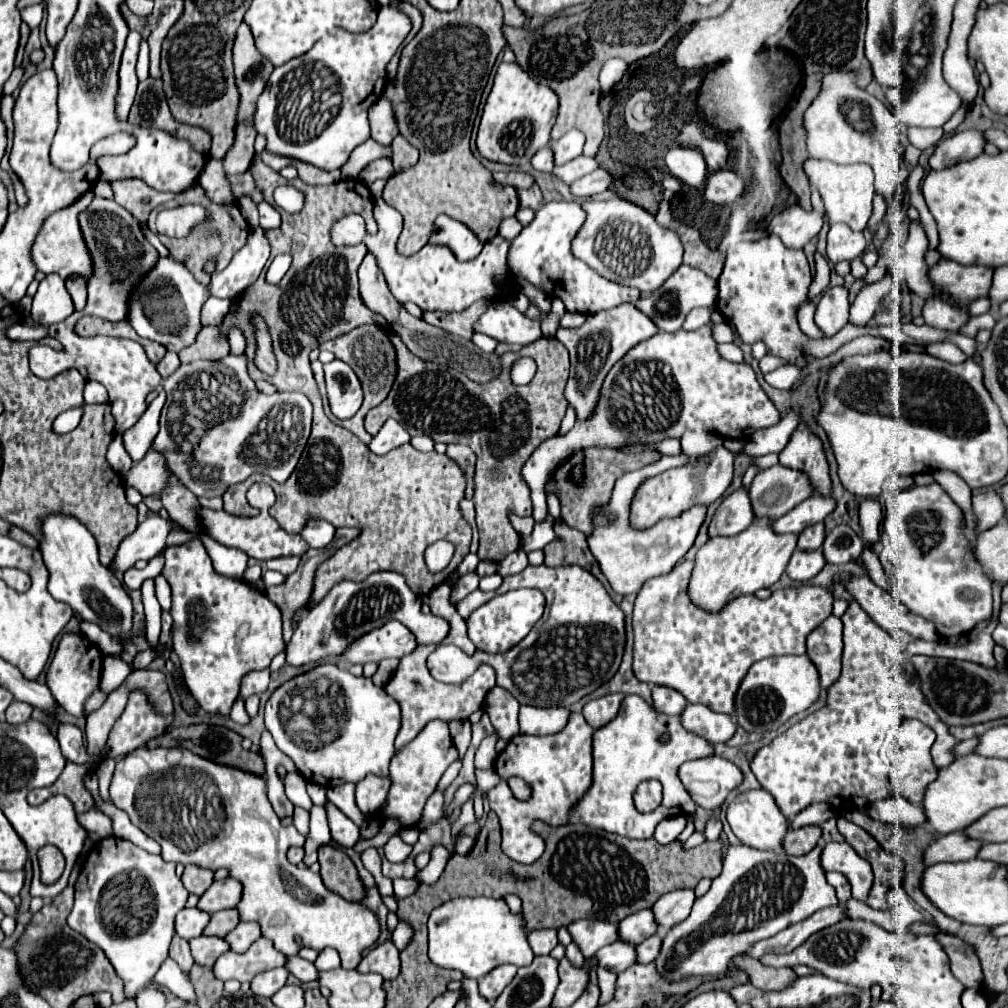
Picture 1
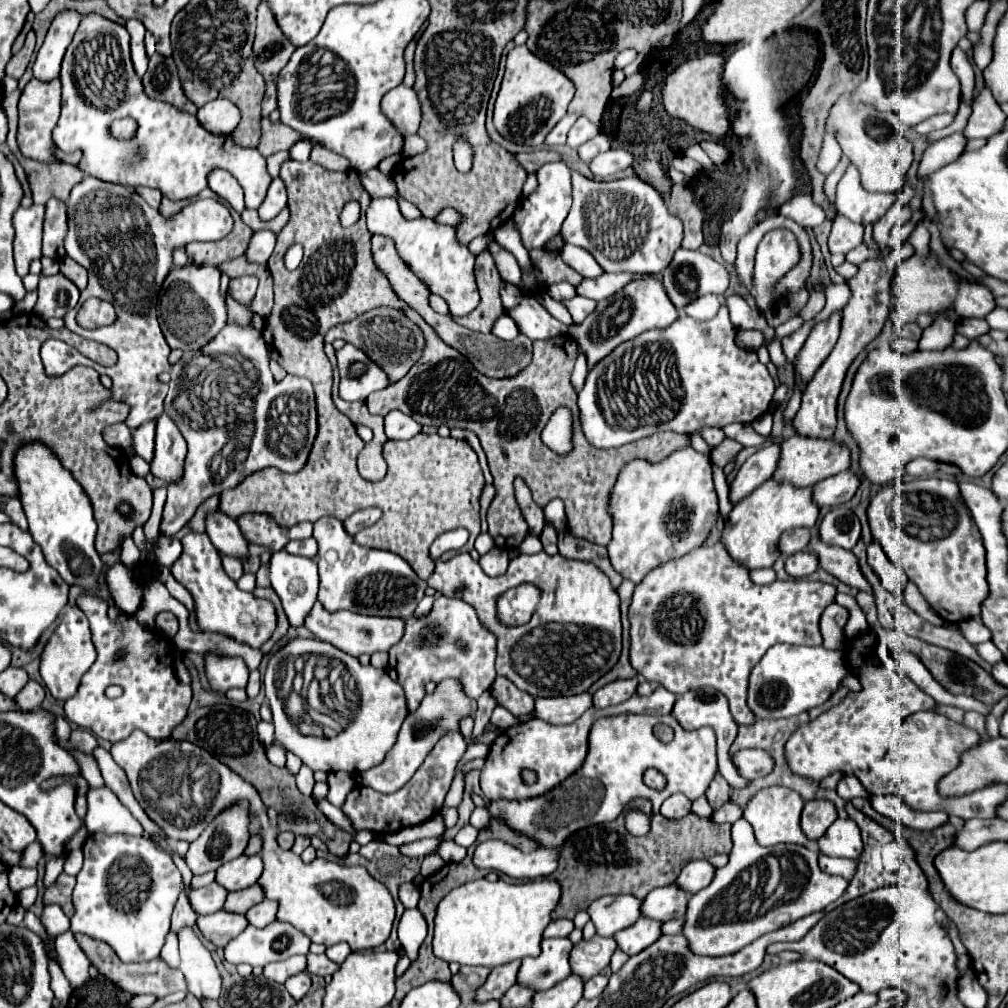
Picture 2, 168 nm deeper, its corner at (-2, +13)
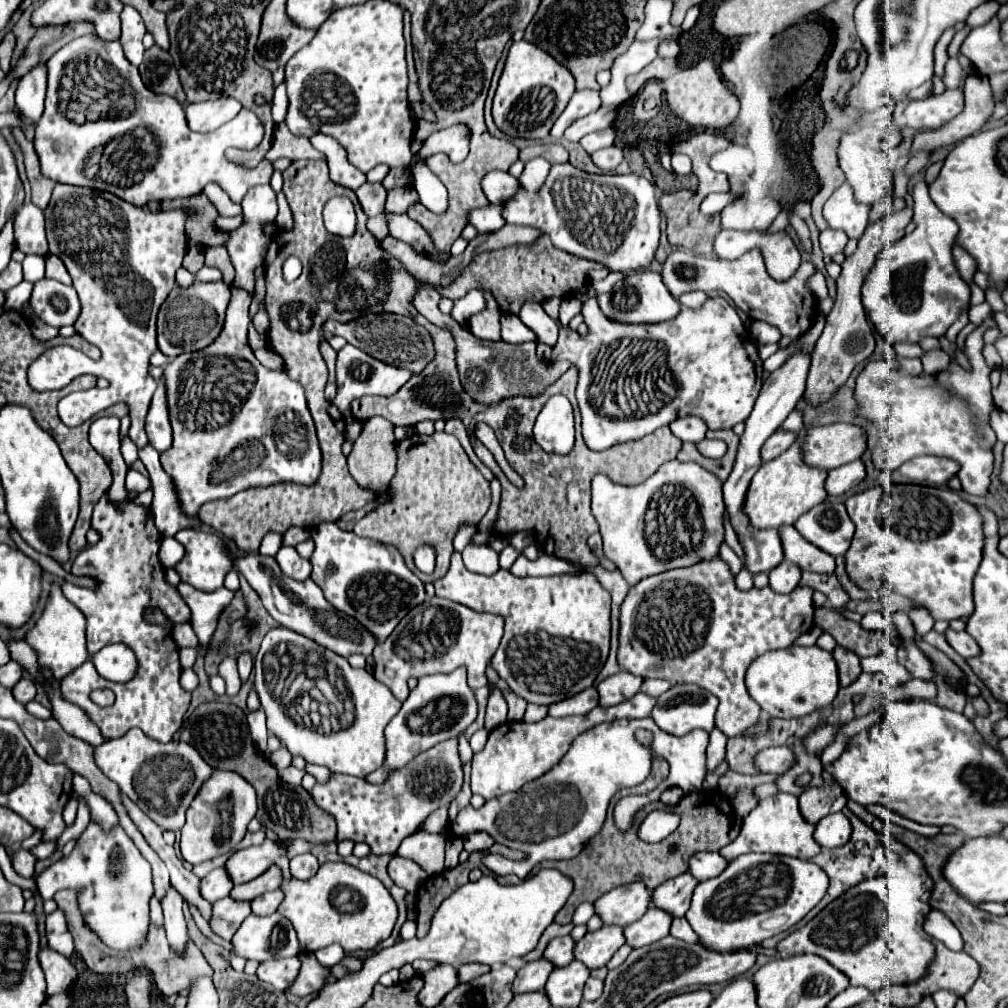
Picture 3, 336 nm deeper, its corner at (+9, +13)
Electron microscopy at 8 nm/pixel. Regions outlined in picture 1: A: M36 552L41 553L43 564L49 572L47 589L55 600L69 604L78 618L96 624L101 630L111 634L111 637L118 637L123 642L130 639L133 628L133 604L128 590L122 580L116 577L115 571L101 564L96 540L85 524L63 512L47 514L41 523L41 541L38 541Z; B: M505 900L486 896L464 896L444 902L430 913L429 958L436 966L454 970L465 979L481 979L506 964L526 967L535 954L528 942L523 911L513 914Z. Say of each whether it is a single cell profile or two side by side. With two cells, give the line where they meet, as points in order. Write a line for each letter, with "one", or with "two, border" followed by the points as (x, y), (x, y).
A: one
B: one

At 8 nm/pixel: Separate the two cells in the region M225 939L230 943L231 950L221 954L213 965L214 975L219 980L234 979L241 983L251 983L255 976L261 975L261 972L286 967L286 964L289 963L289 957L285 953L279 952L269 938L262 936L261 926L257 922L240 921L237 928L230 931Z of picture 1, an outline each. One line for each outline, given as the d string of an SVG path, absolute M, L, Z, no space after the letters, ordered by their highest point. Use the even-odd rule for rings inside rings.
M239 922L237 928L225 936L233 952L246 952L253 942L262 937L261 926L257 922Z
M262 936L253 942L246 952L226 951L219 956L213 965L214 975L219 980L238 980L241 983L250 982L261 972L286 967L289 957L279 952L274 944Z

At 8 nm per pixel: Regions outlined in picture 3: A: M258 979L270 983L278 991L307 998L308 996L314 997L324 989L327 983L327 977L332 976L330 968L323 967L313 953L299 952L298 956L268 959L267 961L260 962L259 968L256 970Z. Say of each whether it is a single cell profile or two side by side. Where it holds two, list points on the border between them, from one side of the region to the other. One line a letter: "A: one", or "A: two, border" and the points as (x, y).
A: two, border (298, 955), (300, 969), (287, 992)

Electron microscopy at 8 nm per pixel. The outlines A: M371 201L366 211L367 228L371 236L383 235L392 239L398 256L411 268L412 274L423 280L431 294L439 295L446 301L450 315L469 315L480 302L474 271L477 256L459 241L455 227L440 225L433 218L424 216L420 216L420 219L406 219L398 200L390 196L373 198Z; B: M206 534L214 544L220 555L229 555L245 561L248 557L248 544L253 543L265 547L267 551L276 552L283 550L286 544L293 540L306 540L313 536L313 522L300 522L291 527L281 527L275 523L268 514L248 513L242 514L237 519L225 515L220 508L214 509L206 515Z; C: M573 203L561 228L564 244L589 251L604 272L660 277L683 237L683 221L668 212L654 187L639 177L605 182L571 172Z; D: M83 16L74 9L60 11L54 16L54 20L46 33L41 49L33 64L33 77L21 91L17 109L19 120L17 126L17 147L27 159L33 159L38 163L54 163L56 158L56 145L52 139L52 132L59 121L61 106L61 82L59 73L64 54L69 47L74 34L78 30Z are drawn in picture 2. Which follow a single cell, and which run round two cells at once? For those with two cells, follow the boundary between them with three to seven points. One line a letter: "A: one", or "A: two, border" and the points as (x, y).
A: one
B: two, border (235, 519), (239, 530), (248, 543)
C: one
D: two, border (33, 77), (35, 76), (41, 81), (49, 81), (54, 77), (57, 78)

